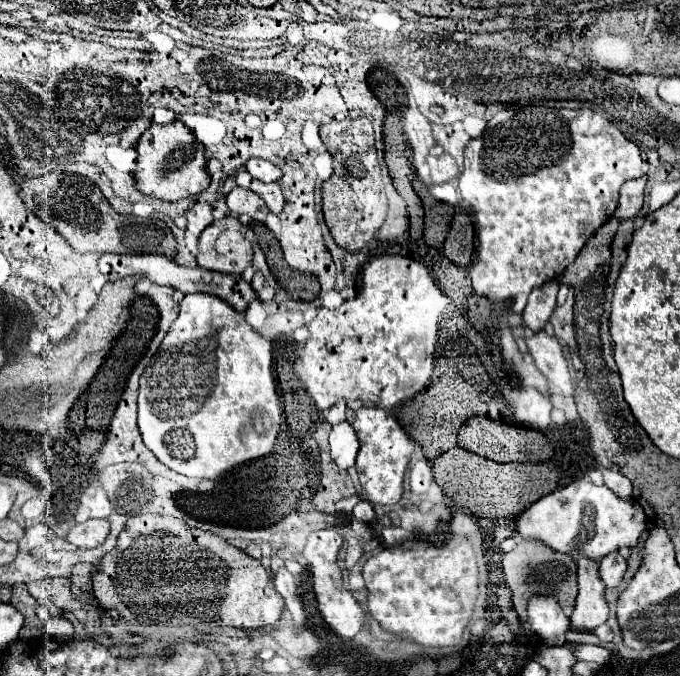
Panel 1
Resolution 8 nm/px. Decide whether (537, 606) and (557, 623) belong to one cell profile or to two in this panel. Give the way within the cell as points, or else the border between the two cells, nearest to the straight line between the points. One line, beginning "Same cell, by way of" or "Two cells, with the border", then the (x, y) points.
Same cell, by way of (552, 618)

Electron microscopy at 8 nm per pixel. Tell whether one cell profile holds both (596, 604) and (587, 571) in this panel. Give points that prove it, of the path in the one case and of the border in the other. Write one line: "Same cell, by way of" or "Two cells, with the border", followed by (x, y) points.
Same cell, by way of (587, 588)

